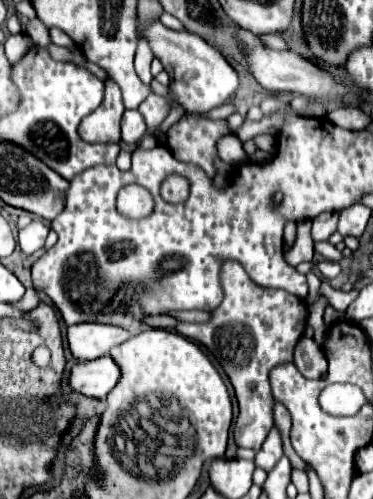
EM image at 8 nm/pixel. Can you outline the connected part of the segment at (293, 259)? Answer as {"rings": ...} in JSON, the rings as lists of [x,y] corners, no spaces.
{"rings":[[[297,222],[297,242],[289,252],[285,252],[285,262],[289,266],[297,266],[301,262],[311,262],[313,258],[313,240],[311,240],[311,222]]]}

